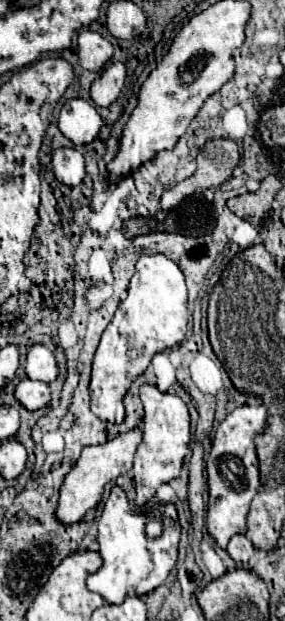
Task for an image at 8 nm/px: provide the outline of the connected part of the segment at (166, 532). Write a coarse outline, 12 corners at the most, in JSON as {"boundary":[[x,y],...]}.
{"boundary":[[113,485],[99,517],[103,565],[87,587],[107,603],[159,587],[177,561],[179,527],[145,535]]}

